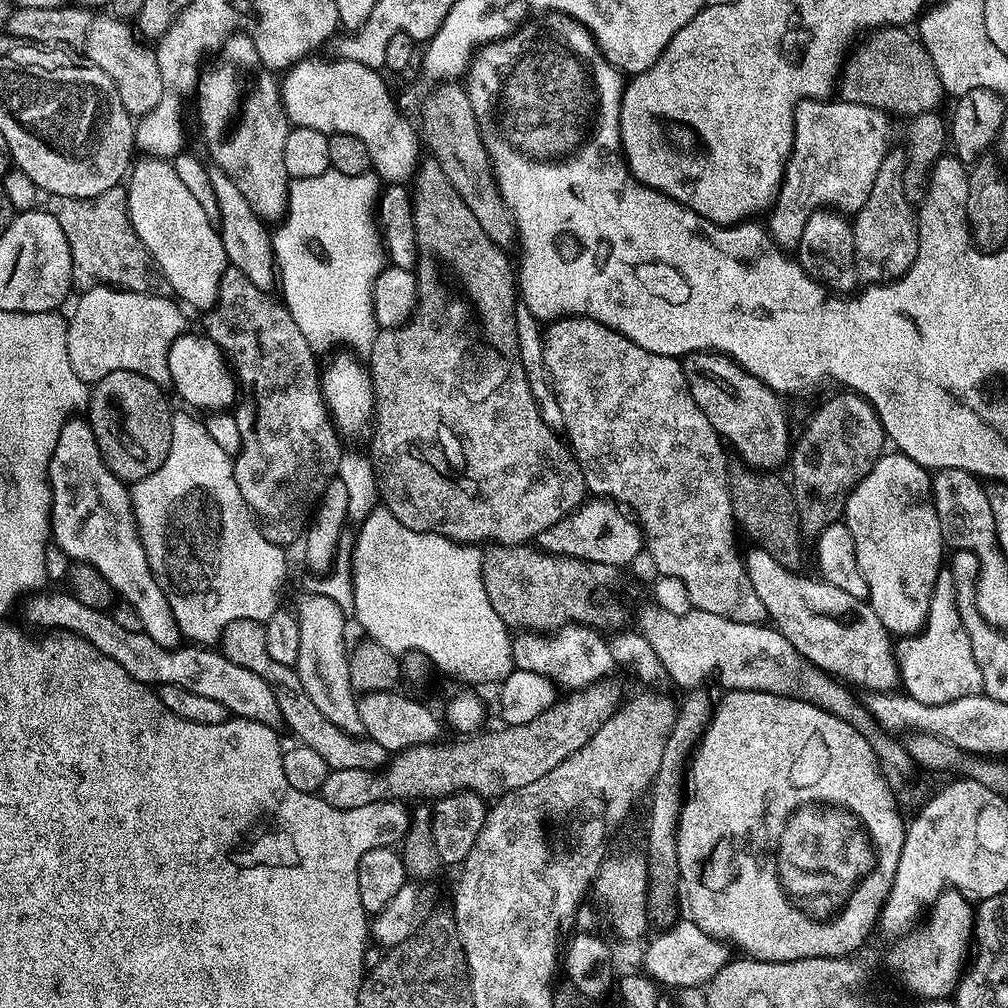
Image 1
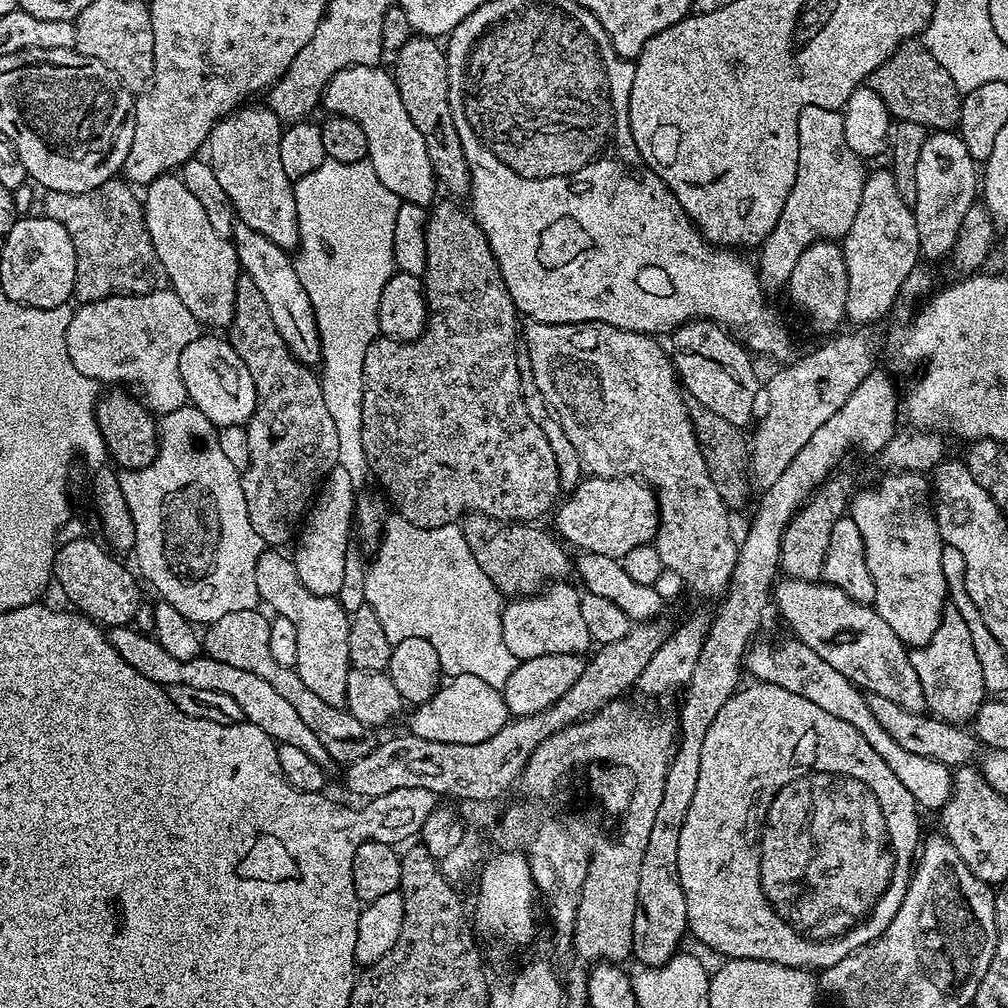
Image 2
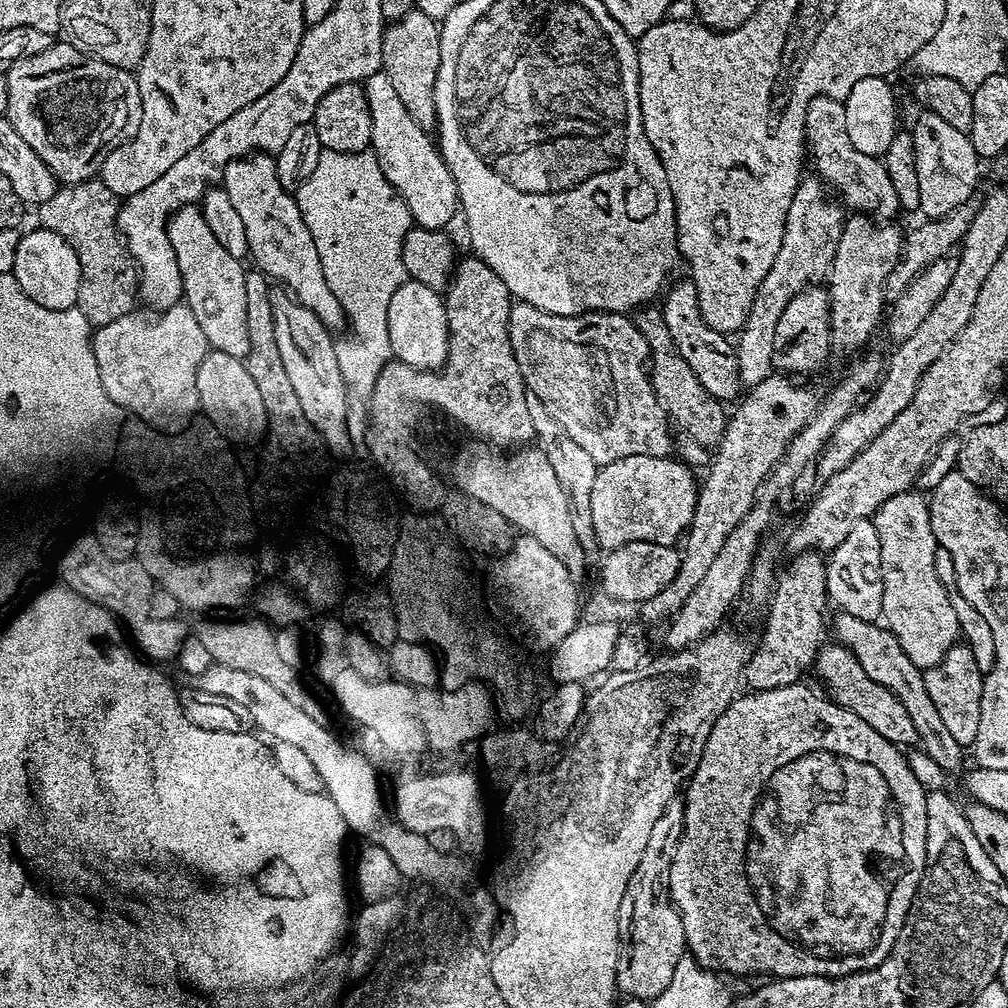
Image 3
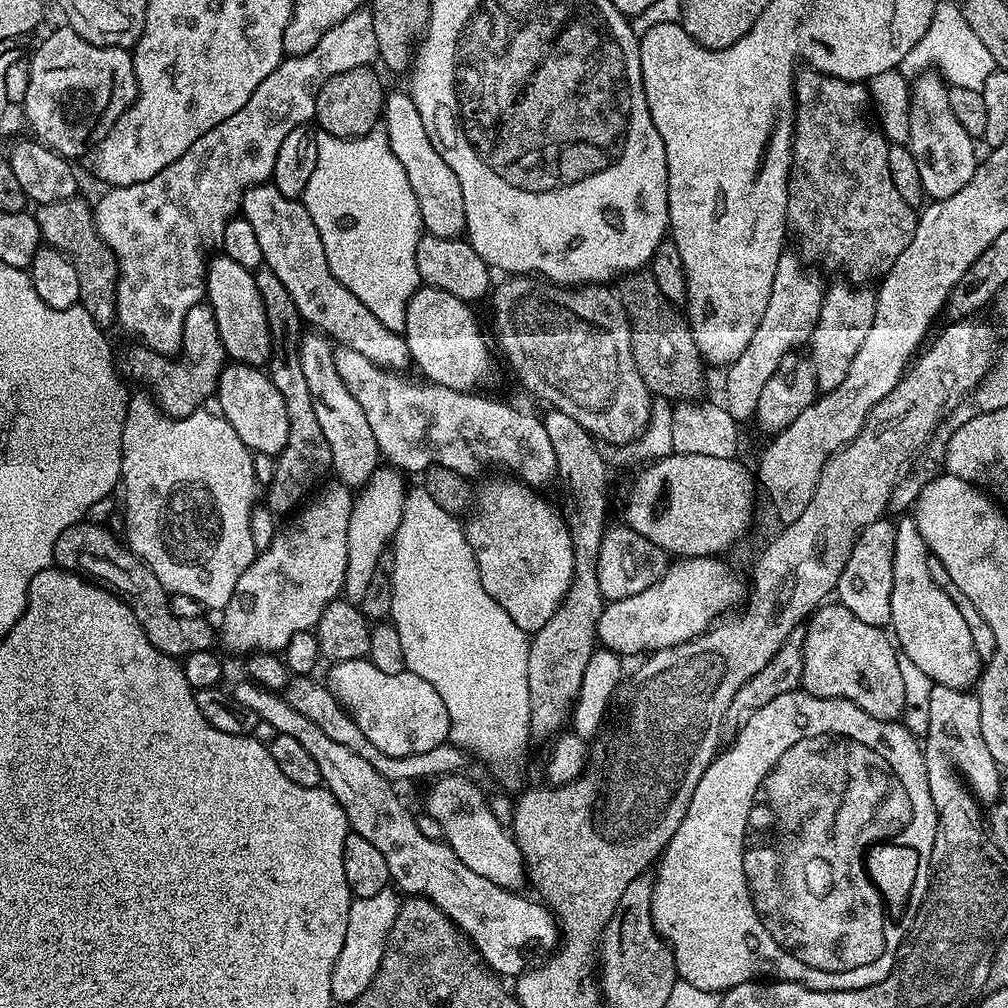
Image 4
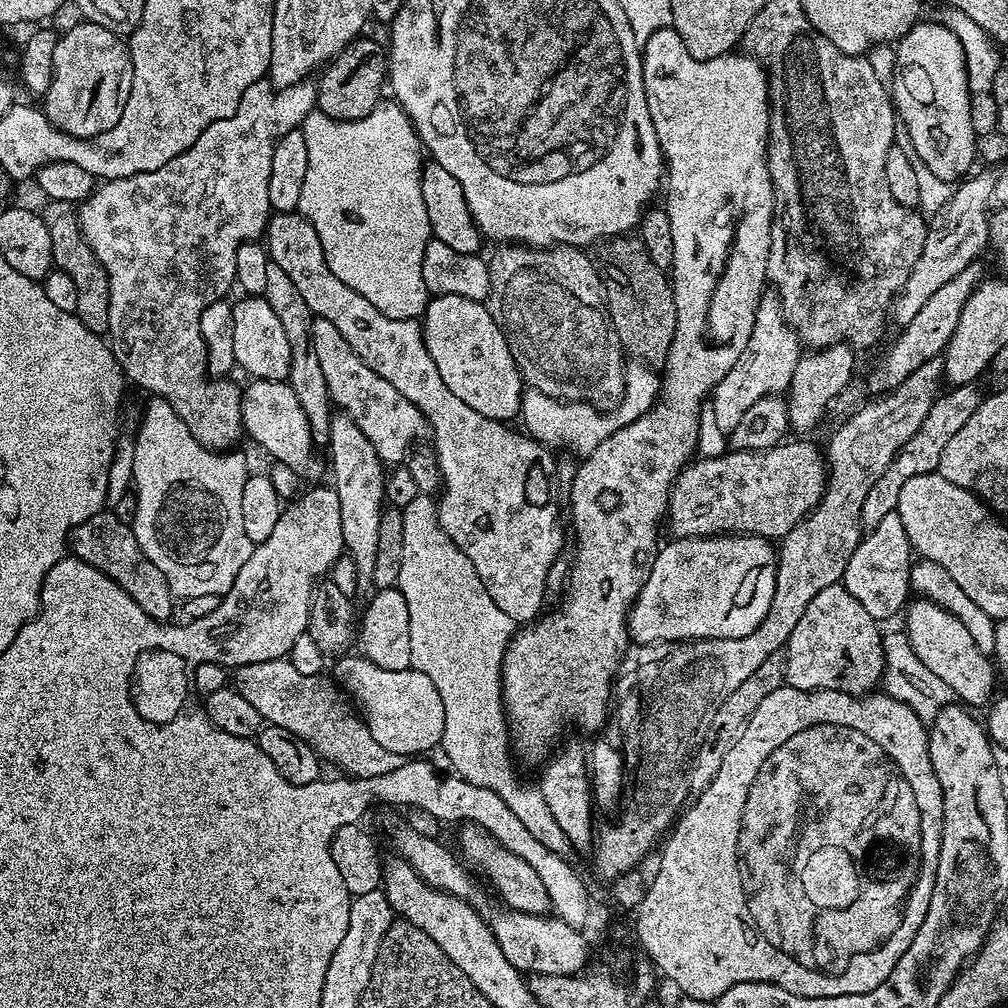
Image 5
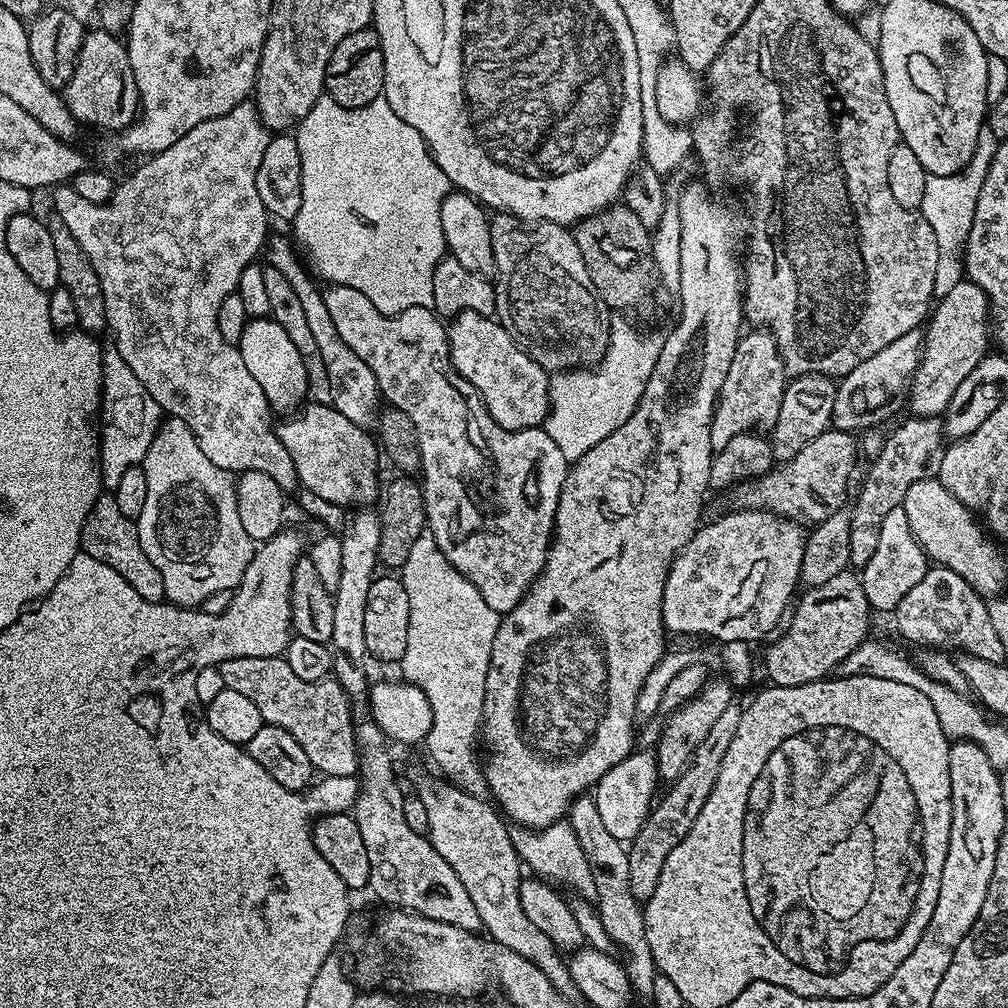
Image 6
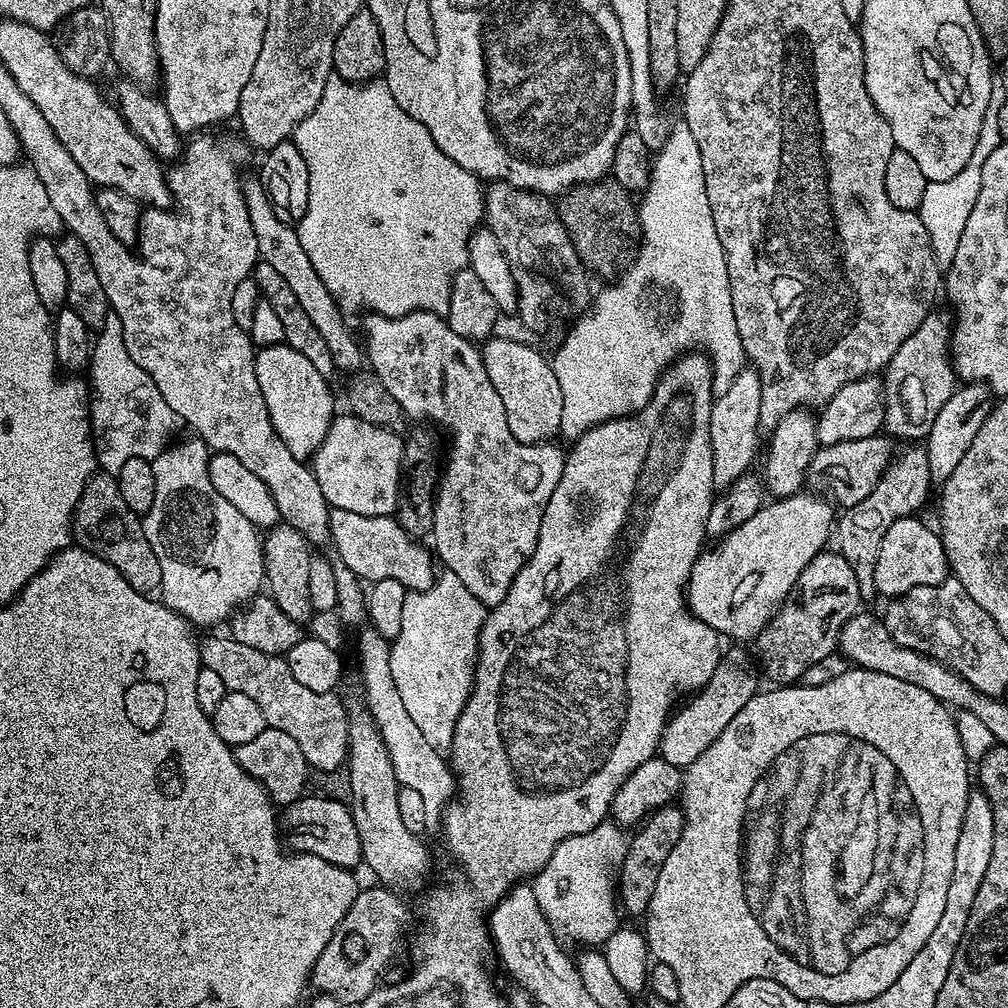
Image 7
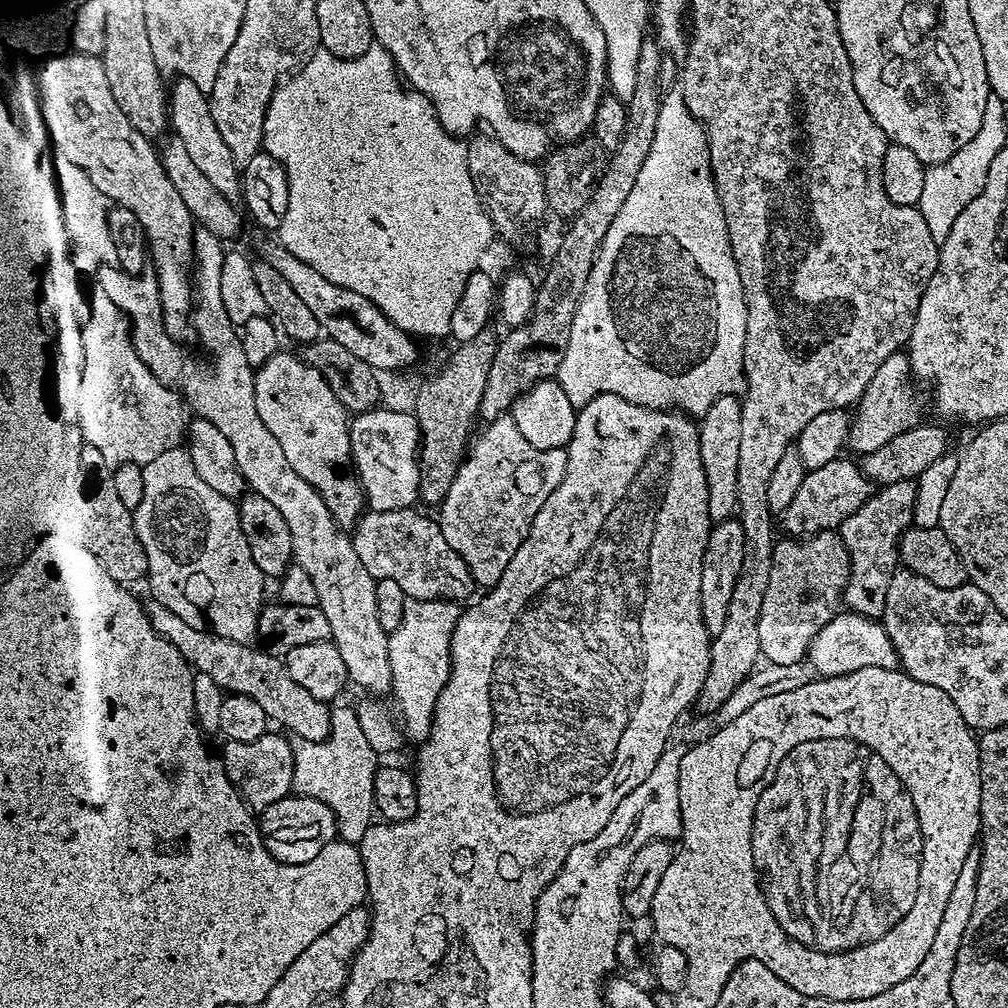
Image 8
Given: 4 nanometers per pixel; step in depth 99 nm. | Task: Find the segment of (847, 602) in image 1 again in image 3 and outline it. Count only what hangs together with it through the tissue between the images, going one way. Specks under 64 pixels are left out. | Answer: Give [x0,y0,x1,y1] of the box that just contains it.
[835,612,966,774]

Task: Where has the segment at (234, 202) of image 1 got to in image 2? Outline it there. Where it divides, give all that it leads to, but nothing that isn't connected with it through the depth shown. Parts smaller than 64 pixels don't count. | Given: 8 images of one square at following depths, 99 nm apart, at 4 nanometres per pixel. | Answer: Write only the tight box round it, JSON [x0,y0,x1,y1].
[230,222,320,365]

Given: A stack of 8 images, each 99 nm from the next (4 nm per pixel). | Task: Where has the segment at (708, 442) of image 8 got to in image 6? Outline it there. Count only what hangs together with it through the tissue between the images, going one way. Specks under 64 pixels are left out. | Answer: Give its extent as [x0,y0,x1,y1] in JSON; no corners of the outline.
[710,330,786,450]

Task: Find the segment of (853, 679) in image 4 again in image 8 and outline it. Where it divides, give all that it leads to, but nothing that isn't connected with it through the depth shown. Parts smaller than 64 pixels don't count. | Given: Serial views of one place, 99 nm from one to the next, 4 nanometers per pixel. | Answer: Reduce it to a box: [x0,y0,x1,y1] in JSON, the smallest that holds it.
[758,530,848,666]

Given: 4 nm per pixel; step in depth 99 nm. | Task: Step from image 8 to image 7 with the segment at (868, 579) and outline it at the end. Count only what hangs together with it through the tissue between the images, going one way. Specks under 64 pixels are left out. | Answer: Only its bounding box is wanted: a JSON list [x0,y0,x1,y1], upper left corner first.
[838,446,934,602]

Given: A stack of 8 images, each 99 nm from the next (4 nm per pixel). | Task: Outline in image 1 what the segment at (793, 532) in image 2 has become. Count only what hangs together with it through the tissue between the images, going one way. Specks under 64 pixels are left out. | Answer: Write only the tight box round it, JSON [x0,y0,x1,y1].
[790,390,886,534]

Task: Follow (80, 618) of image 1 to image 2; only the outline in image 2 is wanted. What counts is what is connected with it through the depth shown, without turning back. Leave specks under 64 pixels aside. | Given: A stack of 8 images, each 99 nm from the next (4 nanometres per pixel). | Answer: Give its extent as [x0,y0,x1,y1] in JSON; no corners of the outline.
[108,626,333,766]

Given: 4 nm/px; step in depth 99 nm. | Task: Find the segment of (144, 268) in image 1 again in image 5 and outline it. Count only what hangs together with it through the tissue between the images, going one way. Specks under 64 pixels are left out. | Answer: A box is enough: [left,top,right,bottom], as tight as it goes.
[42,200,110,336]

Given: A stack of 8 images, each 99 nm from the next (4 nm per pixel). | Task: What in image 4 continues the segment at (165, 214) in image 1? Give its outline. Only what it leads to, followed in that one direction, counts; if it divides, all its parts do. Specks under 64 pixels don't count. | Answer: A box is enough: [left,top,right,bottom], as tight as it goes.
[204,254,272,365]

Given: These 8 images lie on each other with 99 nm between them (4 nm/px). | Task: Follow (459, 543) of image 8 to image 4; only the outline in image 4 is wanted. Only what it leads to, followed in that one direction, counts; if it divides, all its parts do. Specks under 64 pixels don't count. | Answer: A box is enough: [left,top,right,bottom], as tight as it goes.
[240,182,574,634]

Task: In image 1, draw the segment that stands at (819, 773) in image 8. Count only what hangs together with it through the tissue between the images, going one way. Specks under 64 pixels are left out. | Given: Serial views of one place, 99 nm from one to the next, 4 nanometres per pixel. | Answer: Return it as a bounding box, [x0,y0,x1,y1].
[774,806,874,918]

